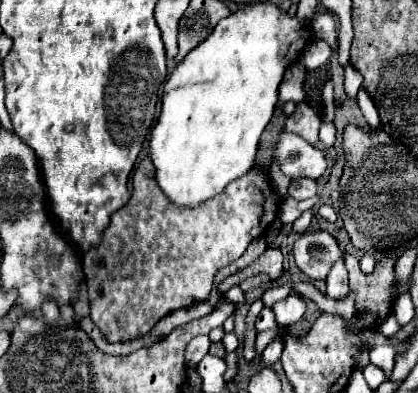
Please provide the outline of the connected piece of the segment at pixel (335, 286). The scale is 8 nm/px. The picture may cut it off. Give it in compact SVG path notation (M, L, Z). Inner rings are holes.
M341 257L333 267L331 267L331 273L327 275L325 279L327 283L327 297L331 299L339 299L343 297L345 293L349 293L349 285L347 285L347 269L345 269L345 259Z

